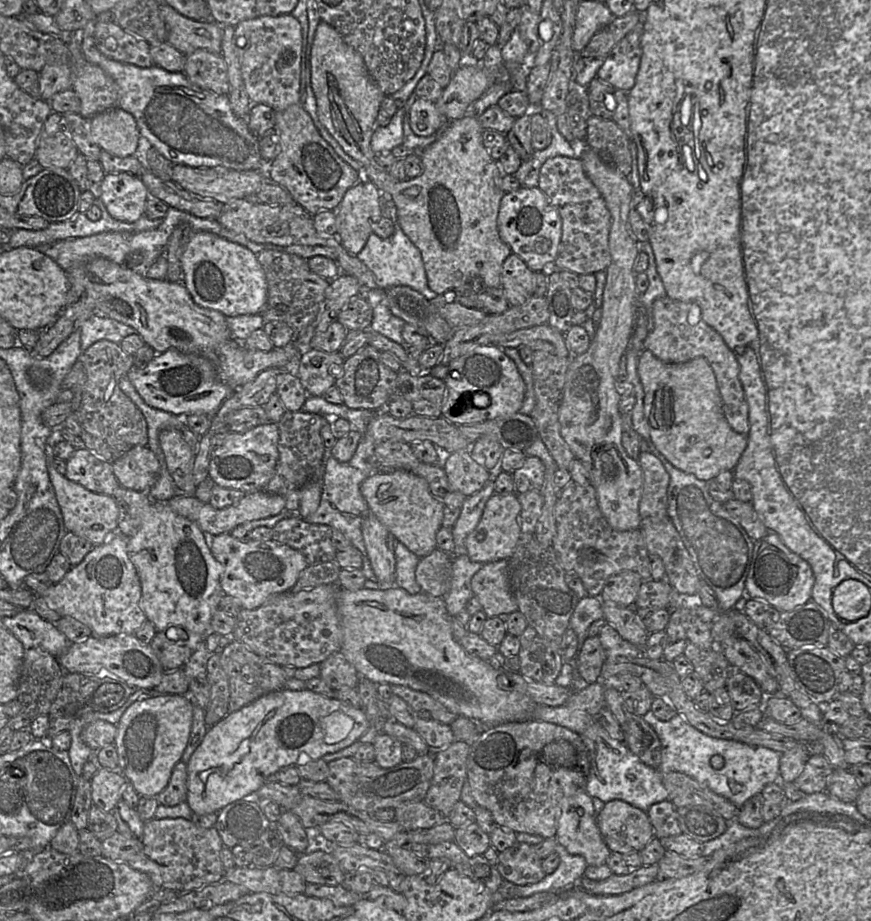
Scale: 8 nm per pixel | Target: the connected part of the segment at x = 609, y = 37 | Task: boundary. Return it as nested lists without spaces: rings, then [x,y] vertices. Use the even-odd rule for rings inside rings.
[[[635,10],[625,16],[614,17],[608,25],[592,37],[583,51],[577,55],[584,58],[606,58],[614,46],[641,20],[643,20],[643,14]]]

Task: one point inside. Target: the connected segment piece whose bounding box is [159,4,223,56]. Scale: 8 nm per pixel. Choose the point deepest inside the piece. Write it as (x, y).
(187, 35)

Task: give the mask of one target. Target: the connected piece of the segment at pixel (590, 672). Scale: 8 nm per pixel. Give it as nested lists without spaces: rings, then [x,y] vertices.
[[[596,635],[586,638],[573,660],[573,667],[586,683],[592,684],[598,680],[604,661],[605,653]]]

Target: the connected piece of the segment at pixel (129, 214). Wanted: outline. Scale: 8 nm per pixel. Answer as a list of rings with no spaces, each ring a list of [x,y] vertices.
[[[130,173],[105,174],[101,200],[115,220],[132,223],[145,213],[149,191],[142,180]]]

